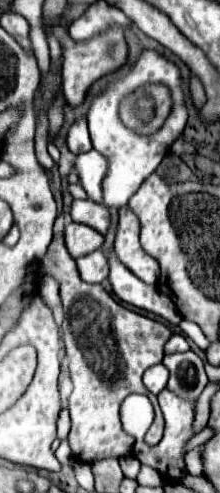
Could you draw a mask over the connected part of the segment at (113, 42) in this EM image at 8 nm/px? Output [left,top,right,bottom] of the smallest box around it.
[46,26,128,106]

